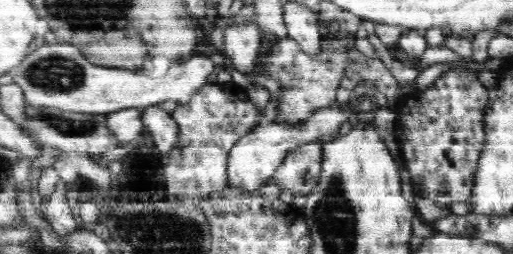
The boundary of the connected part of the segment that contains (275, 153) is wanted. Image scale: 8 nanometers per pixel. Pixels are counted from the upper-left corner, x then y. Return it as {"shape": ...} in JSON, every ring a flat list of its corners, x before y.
{"shape":[[361,101,358,106,349,107,348,104,334,103,330,107,322,107,310,115,300,125,288,125,278,121,264,121,248,135,238,140,230,150,228,166,228,184,230,188,240,192,252,192,260,190,269,180,273,179,275,172,280,168,284,157,293,148,304,146,318,139,322,134,336,134,344,121,354,121,355,115,366,110,366,101]]}

